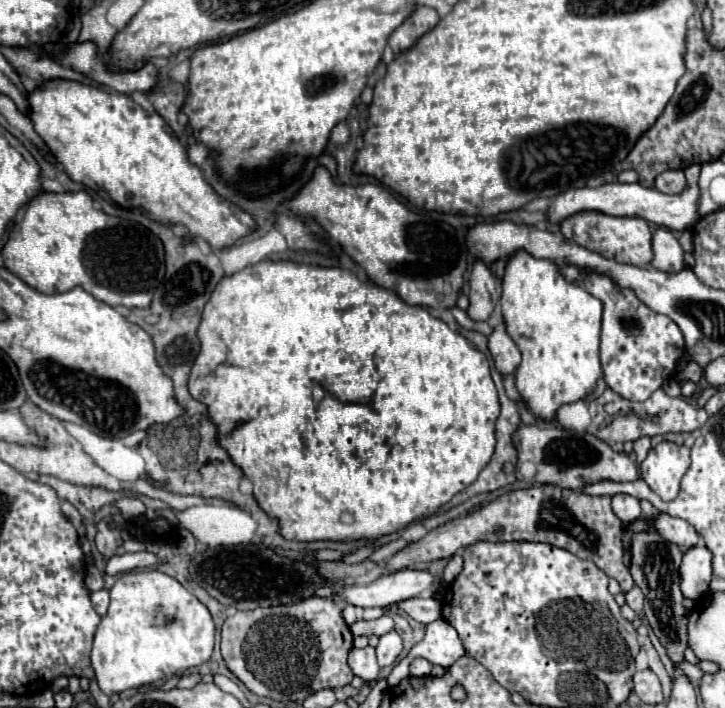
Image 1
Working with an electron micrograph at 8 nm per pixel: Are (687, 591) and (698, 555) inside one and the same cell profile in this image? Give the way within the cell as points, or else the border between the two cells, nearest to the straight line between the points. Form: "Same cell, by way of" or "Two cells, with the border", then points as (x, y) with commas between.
Same cell, by way of (693, 573)

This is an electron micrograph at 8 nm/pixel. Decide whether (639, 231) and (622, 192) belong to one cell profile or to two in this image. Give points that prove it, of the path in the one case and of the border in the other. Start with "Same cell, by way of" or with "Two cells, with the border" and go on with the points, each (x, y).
Two cells, with the border (560, 224), (566, 217), (575, 215), (580, 211), (601, 211), (616, 217), (641, 217), (652, 226)

